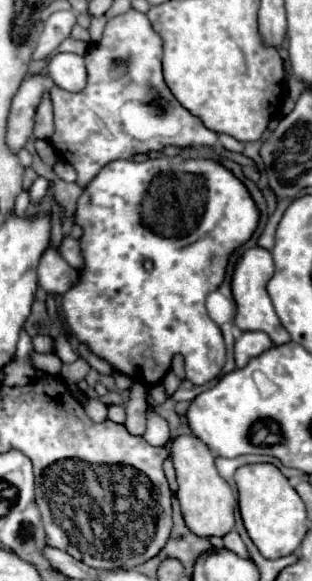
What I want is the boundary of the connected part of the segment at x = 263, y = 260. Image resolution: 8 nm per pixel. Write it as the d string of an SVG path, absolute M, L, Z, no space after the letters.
M253 247L249 251L243 253L243 257L237 261L237 267L235 267L235 273L233 273L233 283L231 283L231 289L233 289L233 297L235 297L235 303L237 303L237 315L235 315L235 325L241 329L241 331L263 331L271 337L271 341L275 345L281 345L281 343L287 343L291 341L289 337L289 331L281 325L275 309L273 309L273 303L267 295L267 281L273 277L275 273L275 265L273 265L273 257L267 249L263 247Z

